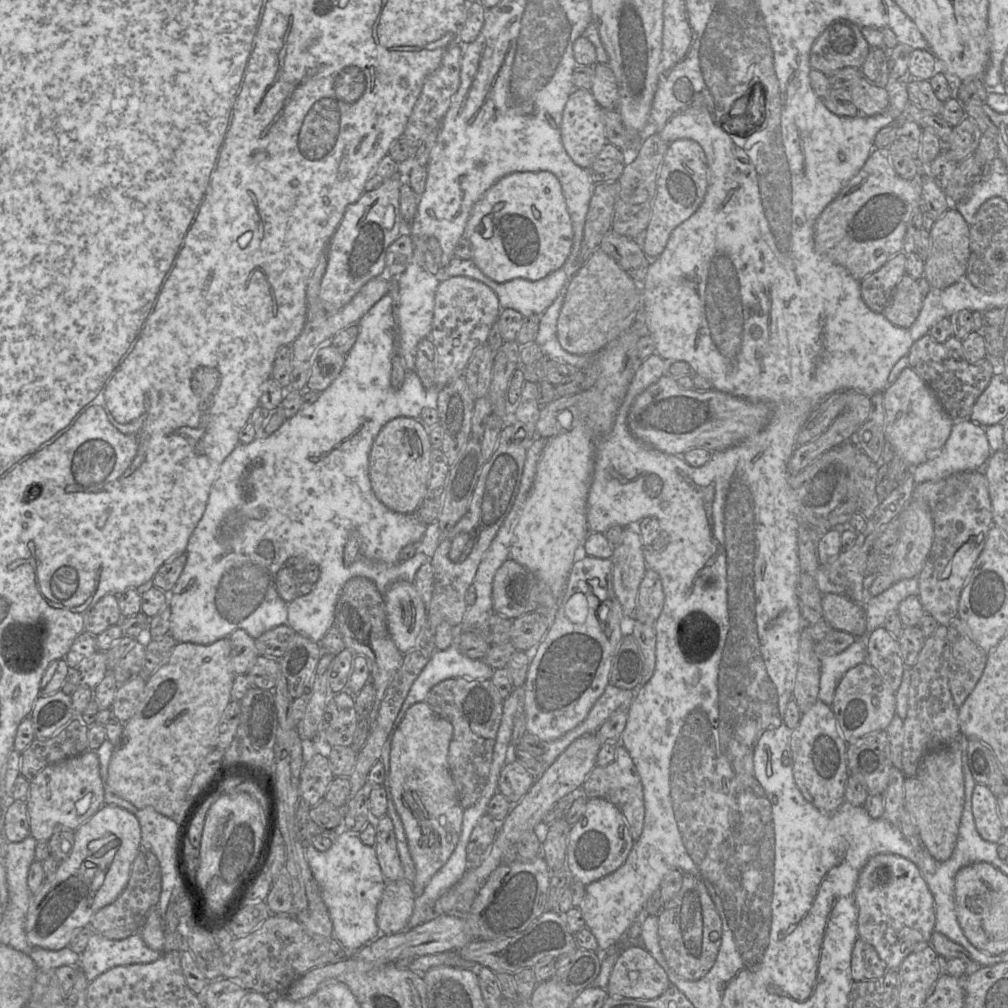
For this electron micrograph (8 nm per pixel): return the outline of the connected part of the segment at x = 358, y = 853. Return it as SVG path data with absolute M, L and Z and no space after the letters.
M343 831L327 851L321 852L313 845L306 844L304 853L328 909L333 936L340 945L346 951L355 953L379 938L381 932L376 923L376 913L387 881L382 874L374 846L363 844L358 832Z

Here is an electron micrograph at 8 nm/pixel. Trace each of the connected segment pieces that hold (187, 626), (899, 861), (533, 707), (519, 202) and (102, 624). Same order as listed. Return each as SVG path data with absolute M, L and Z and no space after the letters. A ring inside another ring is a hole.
M413 255L410 264L406 270L397 277L399 307L398 307L398 326L394 322L394 309L392 298L389 294L384 295L376 302L371 309L356 323L358 325L357 339L345 357L344 366L339 376L330 384L330 386L320 393L319 398L311 405L302 405L300 410L291 418L284 421L281 427L268 437L255 438L249 444L238 444L238 446L225 458L219 467L215 481L211 487L209 498L205 511L193 530L186 548L187 561L183 571L177 580L171 592L168 592L168 604L171 608L170 617L170 634L178 642L190 642L196 644L212 644L217 640L228 637L237 629L245 630L254 639L260 637L263 633L279 626L288 625L295 633L307 637L313 642L319 643L325 636L327 631L335 622L335 607L340 591L345 583L354 577L365 577L370 579L378 591L383 595L386 594L391 585L398 581L406 581L413 583L418 569L426 562L431 560L440 540L441 530L438 522L425 525L415 513L398 513L390 510L382 504L375 496L368 472L369 453L374 439L381 428L395 415L403 415L403 417L419 419L422 409L430 402L430 393L426 390L415 372L416 348L418 343L427 337L430 337L432 327L432 319L434 312L435 292L439 285L435 275L428 272L422 264L418 263ZM398 354L402 361L406 372L403 384L400 389L394 390L390 384L392 358ZM351 532L359 534L359 551L350 565L343 563L343 553L345 544ZM420 542L419 551L412 558L399 562L398 554L407 545ZM291 556L306 556L311 563L317 565L320 575L318 580L313 584L312 590L303 596L297 596L291 602L286 603L278 594L276 589L276 574L286 566L287 560Z
M891 853L871 857L860 871L855 901L858 937L874 947L888 969L897 970L910 953L930 945L936 920L934 899L910 860Z
M585 555L575 561L566 588L559 598L553 624L533 651L525 651L531 660L523 686L523 711L528 733L536 735L544 742L551 742L574 729L587 717L609 684L613 660L623 637L632 635L630 618L634 617L623 615L621 604L614 594L612 560ZM590 579L598 579L599 586L607 591L608 598L605 601L600 602L595 597L588 584Z
M549 171L514 172L499 179L473 206L464 237L473 246L472 260L491 280L540 280L567 260L573 228L561 184Z
M107 594L88 613L85 620L85 631L99 635L108 627L120 623L121 619L118 596Z

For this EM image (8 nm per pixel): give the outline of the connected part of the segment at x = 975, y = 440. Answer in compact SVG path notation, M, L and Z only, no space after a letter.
M970 419L955 421L946 443L939 449L939 454L913 468L914 482L919 484L938 481L954 473L983 470L991 454L992 450L984 427Z

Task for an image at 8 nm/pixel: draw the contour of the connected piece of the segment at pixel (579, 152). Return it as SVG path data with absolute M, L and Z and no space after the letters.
M576 88L564 107L560 127L561 141L569 157L581 168L589 169L607 143L601 110L590 90Z

